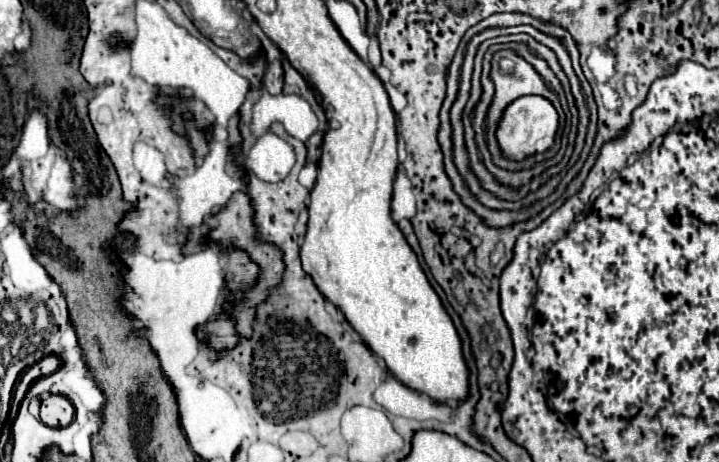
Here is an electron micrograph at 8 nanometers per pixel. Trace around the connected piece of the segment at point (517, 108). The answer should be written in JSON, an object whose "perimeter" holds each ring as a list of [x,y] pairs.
{"perimeter":[[[527,95],[527,97],[519,97],[515,99],[503,113],[503,119],[499,123],[497,129],[497,139],[499,145],[503,149],[503,155],[509,159],[525,159],[537,151],[545,151],[553,145],[555,139],[555,131],[559,125],[559,117],[557,111],[553,109],[553,105],[539,95]]]}

